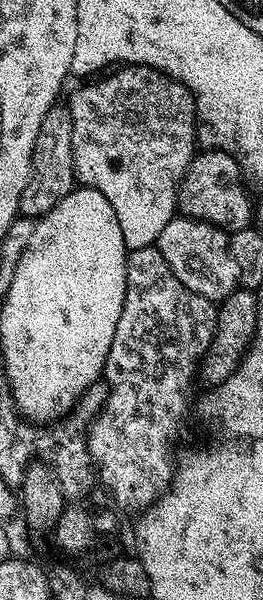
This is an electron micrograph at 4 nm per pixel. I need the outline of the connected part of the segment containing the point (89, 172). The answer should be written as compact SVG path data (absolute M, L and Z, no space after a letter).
M127 64L111 73L115 72L116 74L111 74L108 78L100 77L95 80L100 80L100 82L95 82L92 86L81 87L69 102L72 116L72 164L74 166L74 177L82 185L93 187L97 192L101 192L101 196L105 196L105 200L109 200L109 204L113 204L113 212L117 212L117 224L121 224L121 236L125 240L128 251L132 251L146 246L155 246L161 236L161 228L165 228L165 224L169 224L169 220L176 217L179 187L183 184L187 169L191 167L191 159L197 153L197 147L195 147L197 99L191 93L191 89L179 82L177 78L171 78L168 74L163 73L162 70L155 70L151 66Z

